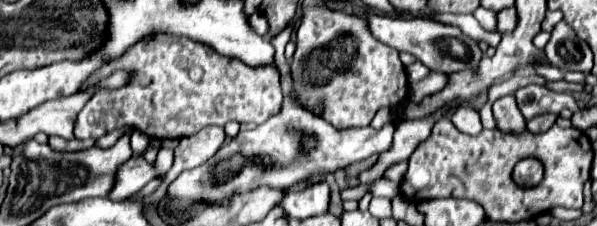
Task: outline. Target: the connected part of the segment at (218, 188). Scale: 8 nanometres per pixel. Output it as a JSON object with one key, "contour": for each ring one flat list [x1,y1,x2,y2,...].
{"contour":[[290,24,271,40,275,48,275,62,281,75,282,111,270,117,264,125,256,127,254,131,240,131,238,137,234,137,230,143,218,149,218,153,204,165,180,173,178,179,168,187,168,195,174,195,192,205,200,205,200,203,204,205,204,203,226,201,236,191,248,191,262,185,284,189,308,177,310,173,316,171,336,173,338,169,368,159,374,153,382,153,392,145,392,135,396,131,394,121,386,123,378,131,372,127,336,129,322,117,304,111,290,99,291,69,284,52,294,29,295,25]]}

